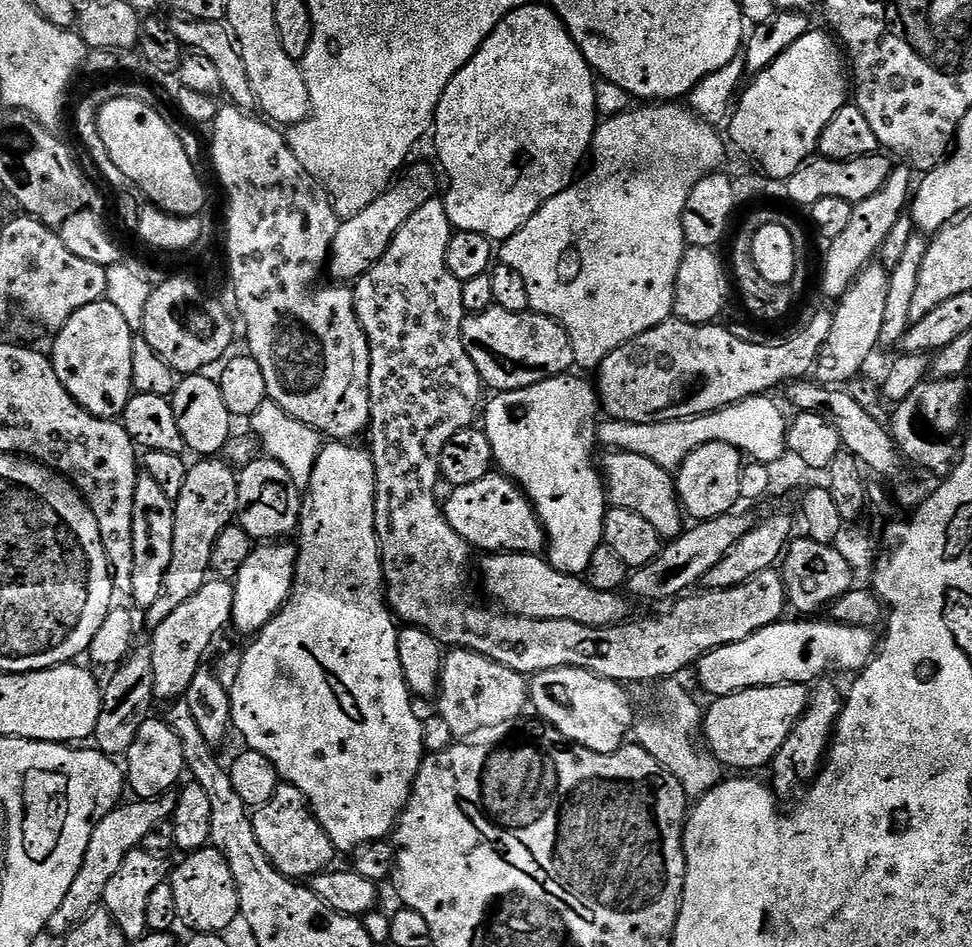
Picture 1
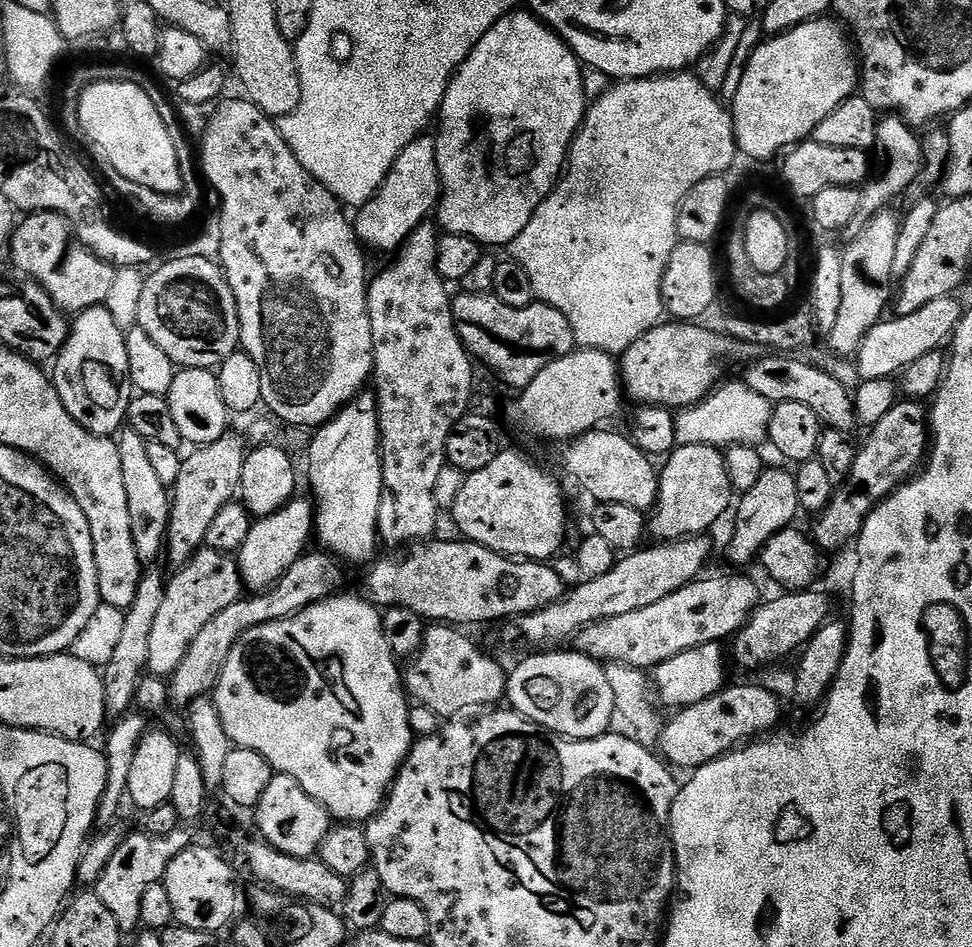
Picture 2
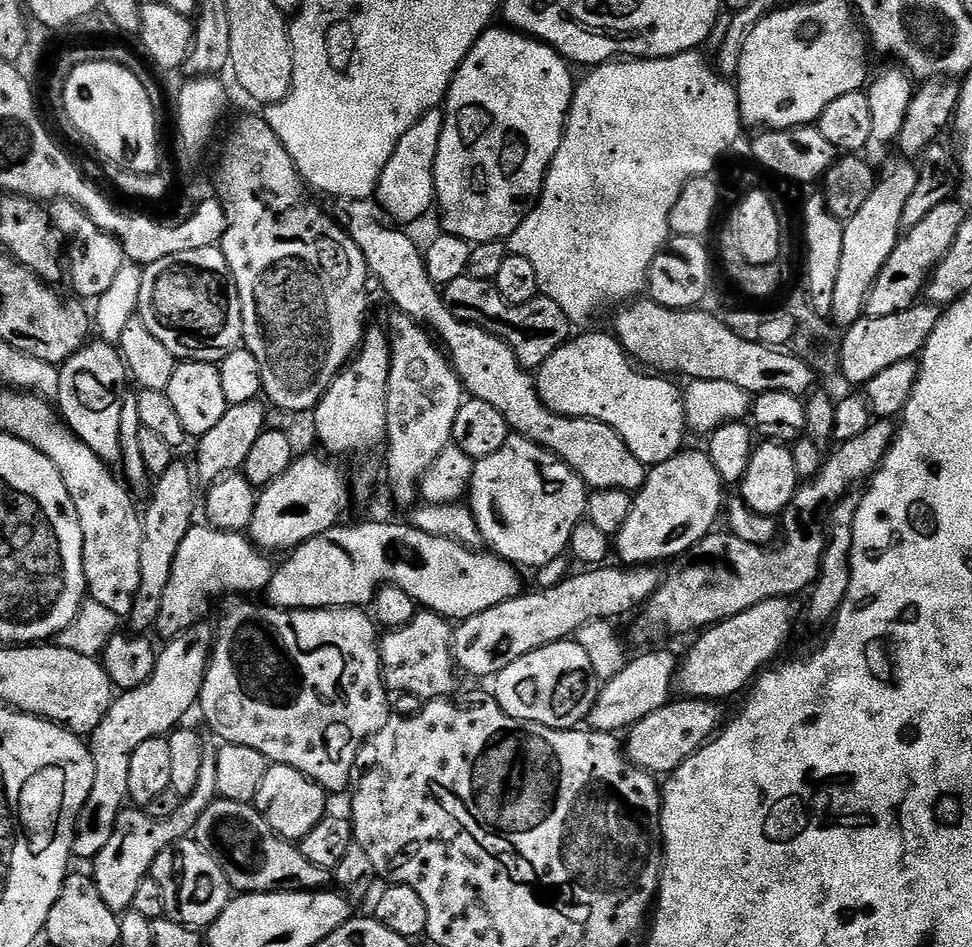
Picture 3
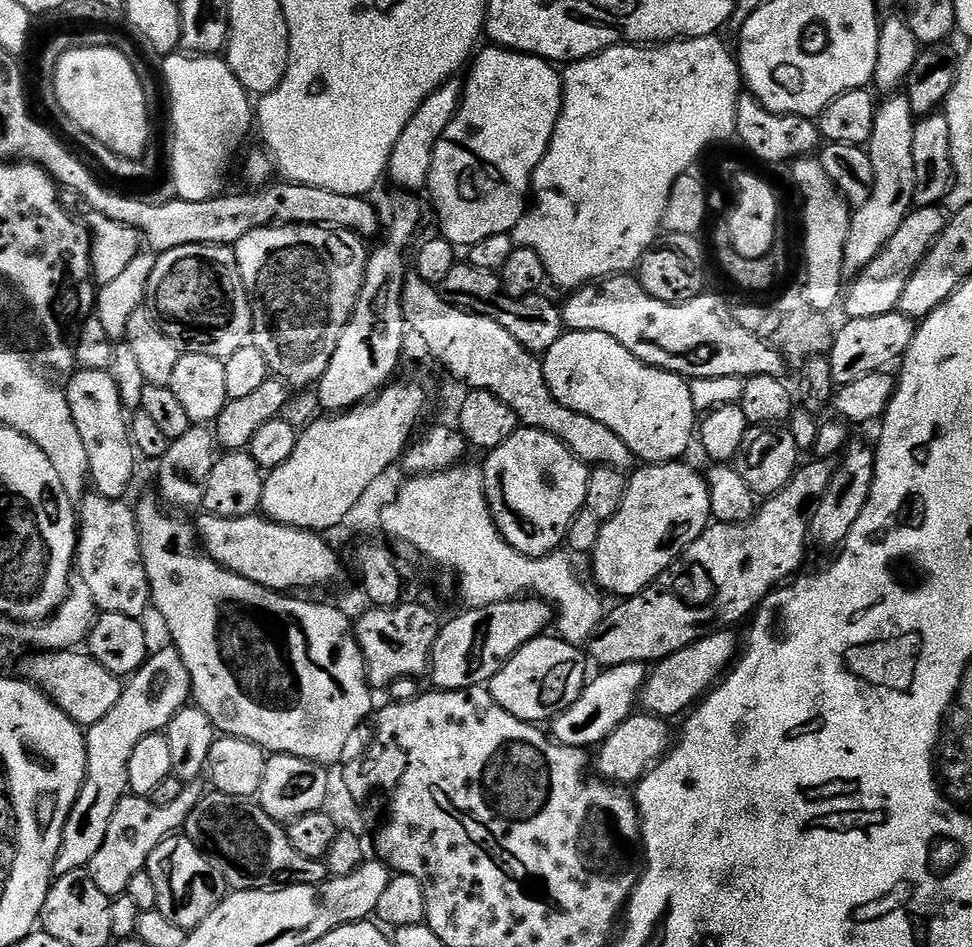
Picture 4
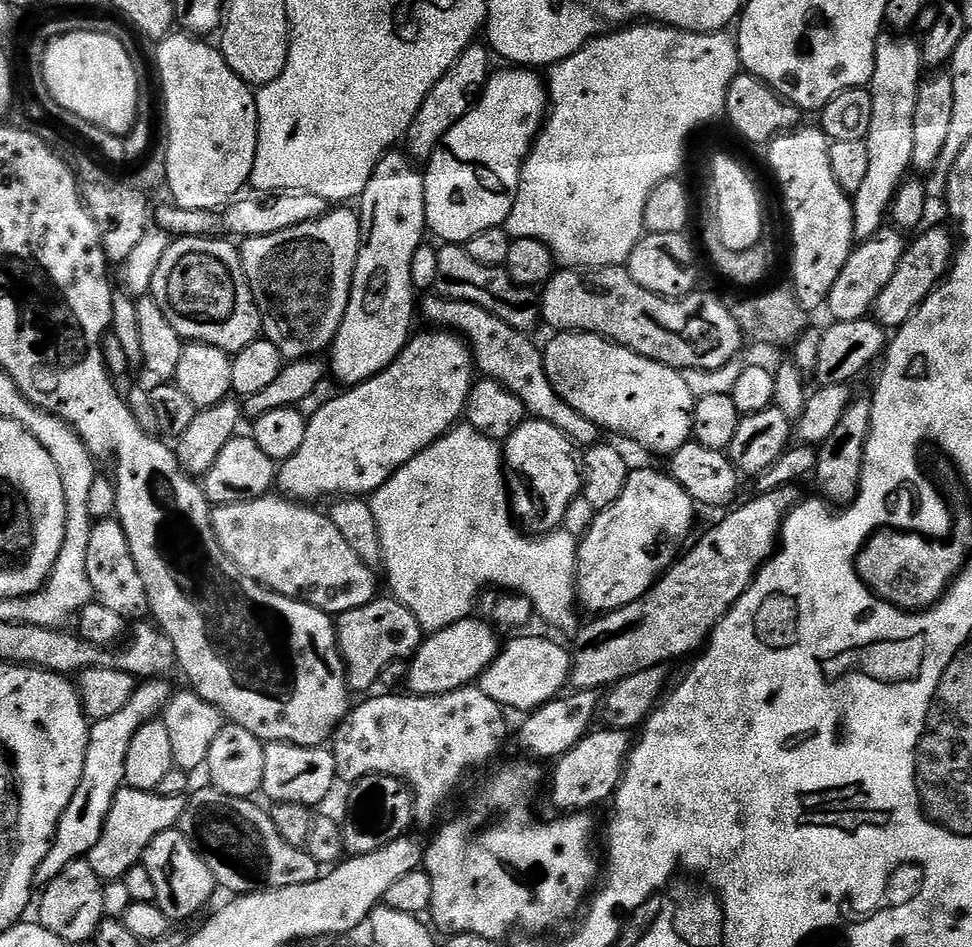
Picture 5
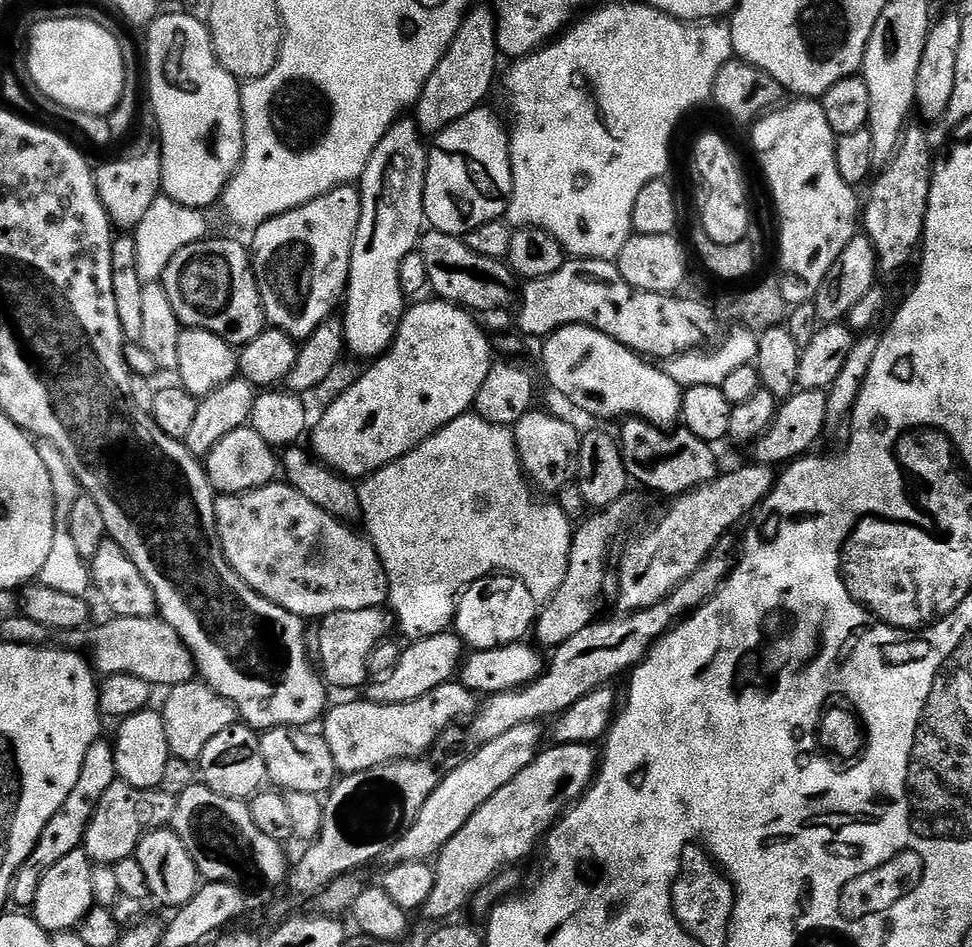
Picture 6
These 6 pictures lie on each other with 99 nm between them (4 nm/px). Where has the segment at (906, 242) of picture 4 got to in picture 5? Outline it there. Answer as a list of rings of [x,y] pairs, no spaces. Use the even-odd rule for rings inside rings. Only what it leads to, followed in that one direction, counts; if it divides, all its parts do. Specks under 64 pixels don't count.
[[[885,226],[875,232],[868,240],[861,240],[855,245],[846,262],[842,266],[842,274],[834,281],[830,290],[830,298],[826,302],[826,312],[836,322],[854,322],[863,320],[873,311],[878,294],[882,294],[890,278],[894,278],[894,270],[898,270],[898,262],[902,262],[902,254],[906,247],[905,233],[892,226]]]

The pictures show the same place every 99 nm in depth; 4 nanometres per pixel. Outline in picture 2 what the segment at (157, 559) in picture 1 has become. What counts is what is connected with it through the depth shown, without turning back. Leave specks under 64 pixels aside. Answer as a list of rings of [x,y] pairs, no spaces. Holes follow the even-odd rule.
[[[125,427],[116,440],[118,458],[122,462],[122,479],[126,485],[126,504],[130,506],[130,530],[134,530],[134,550],[138,552],[141,565],[157,563],[156,555],[166,546],[168,523],[172,513],[172,497],[169,485],[163,484],[154,470],[146,446],[148,441],[133,428]]]

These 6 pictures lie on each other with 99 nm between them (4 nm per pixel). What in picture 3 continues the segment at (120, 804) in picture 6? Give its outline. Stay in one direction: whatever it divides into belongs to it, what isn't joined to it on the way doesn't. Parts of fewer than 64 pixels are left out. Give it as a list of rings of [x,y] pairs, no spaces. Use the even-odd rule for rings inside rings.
[[[205,743],[198,786],[189,796],[184,797],[182,806],[178,806],[178,810],[170,818],[150,818],[146,810],[136,806],[125,807],[121,812],[114,834],[110,834],[110,842],[106,842],[102,854],[98,854],[90,864],[92,881],[98,886],[98,894],[102,894],[102,902],[106,902],[112,912],[123,914],[131,909],[134,893],[144,880],[149,879],[158,854],[162,854],[162,850],[170,845],[191,837],[198,826],[198,818],[202,818],[202,810],[206,810],[206,806],[218,799],[216,750],[215,743]]]

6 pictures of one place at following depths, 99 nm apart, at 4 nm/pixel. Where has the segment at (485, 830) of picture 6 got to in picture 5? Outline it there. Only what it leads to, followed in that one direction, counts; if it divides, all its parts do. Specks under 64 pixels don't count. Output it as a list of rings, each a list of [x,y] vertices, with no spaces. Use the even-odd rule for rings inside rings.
[[[600,726],[600,729],[598,728],[589,731],[587,736],[583,736],[570,751],[559,756],[555,763],[551,765],[551,767],[553,766],[552,772],[550,768],[552,804],[554,807],[560,808],[556,810],[559,810],[561,813],[571,814],[573,812],[592,810],[595,804],[600,804],[603,800],[604,803],[611,801],[616,787],[620,784],[620,779],[624,776],[624,765],[628,759],[629,752],[632,750],[633,737],[622,728],[609,728],[607,726]]]

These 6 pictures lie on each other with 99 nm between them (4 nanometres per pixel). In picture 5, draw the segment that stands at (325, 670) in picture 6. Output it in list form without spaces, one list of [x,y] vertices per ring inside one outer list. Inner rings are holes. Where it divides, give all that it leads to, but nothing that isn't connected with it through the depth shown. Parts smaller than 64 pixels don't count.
[[[377,598],[366,606],[346,610],[335,617],[336,647],[344,662],[344,674],[353,693],[368,694],[377,687],[382,670],[399,660],[407,661],[420,649],[426,633],[418,618],[396,599]]]

